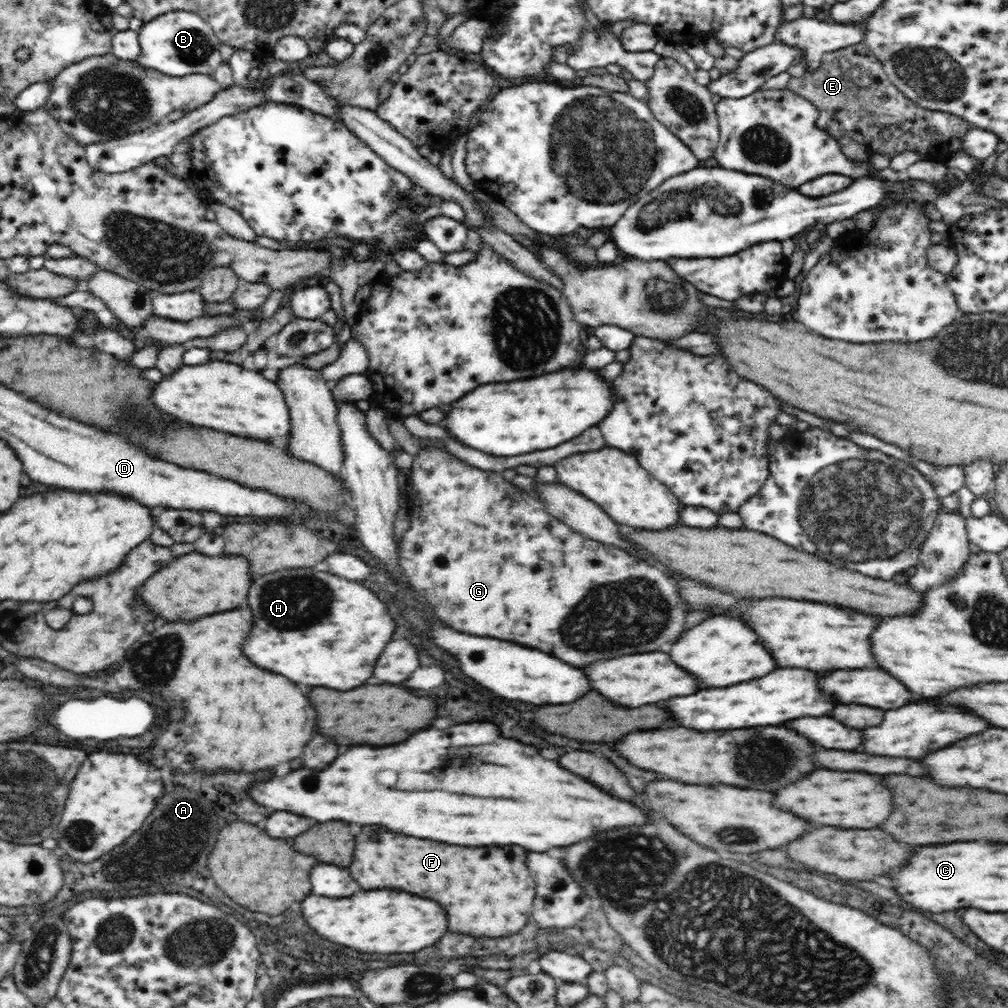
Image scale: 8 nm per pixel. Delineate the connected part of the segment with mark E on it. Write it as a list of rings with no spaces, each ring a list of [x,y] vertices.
[[[864,42],[858,45],[840,47],[835,51],[828,51],[822,56],[822,64],[814,72],[804,72],[802,78],[790,78],[788,90],[807,98],[814,103],[820,111],[817,124],[819,128],[827,131],[830,137],[839,140],[846,137],[854,140],[875,154],[895,157],[909,150],[917,152],[923,161],[946,163],[953,153],[963,148],[965,135],[973,127],[964,118],[958,117],[948,111],[928,110],[908,99],[885,73],[882,63],[866,48]]]

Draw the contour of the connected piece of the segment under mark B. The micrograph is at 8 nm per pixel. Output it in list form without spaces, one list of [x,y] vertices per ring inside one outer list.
[[[187,10],[170,11],[145,22],[138,31],[141,53],[137,61],[145,68],[173,77],[189,74],[211,75],[222,64],[220,39],[199,14]]]

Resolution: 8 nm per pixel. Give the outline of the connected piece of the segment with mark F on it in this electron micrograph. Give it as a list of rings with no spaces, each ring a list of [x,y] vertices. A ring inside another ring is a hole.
[[[364,826],[360,834],[356,834],[356,854],[350,864],[352,878],[364,888],[400,888],[422,898],[432,898],[442,904],[448,916],[448,928],[454,932],[470,934],[470,936],[510,936],[522,930],[530,918],[535,905],[536,883],[526,866],[528,852],[520,846],[448,846],[444,842],[434,840],[418,840],[404,838],[402,834],[392,834],[382,826]]]

